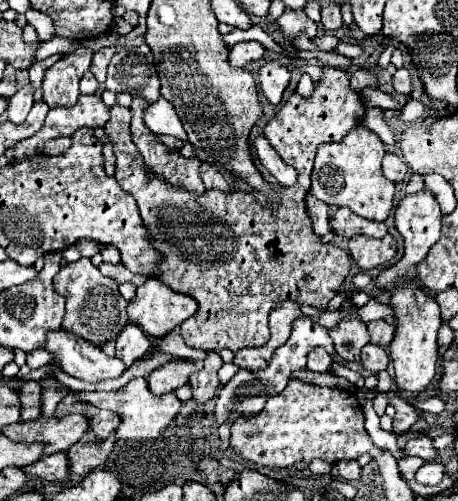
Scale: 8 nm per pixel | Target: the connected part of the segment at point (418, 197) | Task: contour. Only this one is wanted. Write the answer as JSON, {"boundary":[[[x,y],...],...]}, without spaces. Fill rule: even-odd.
{"boundary":[[[422,189],[422,191],[414,193],[414,195],[406,195],[406,197],[400,201],[400,205],[398,205],[398,209],[396,209],[396,229],[398,229],[400,235],[404,237],[404,255],[402,255],[402,259],[400,259],[398,263],[394,263],[392,267],[380,271],[380,275],[376,277],[376,287],[378,287],[380,291],[386,291],[388,285],[396,285],[396,281],[398,281],[400,277],[404,277],[414,265],[418,265],[418,263],[428,255],[430,247],[432,247],[432,245],[438,241],[438,237],[440,237],[440,215],[442,215],[442,213],[440,213],[440,207],[438,207],[436,199],[434,199],[432,193],[426,191],[426,189]]]}

